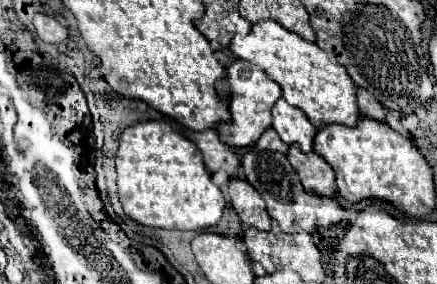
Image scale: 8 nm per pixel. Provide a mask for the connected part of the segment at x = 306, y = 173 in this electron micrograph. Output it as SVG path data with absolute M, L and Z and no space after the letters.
M289 146L287 160L291 162L293 170L297 172L303 188L311 194L319 196L333 196L337 192L335 186L335 172L333 168L315 152L301 152L299 148Z

